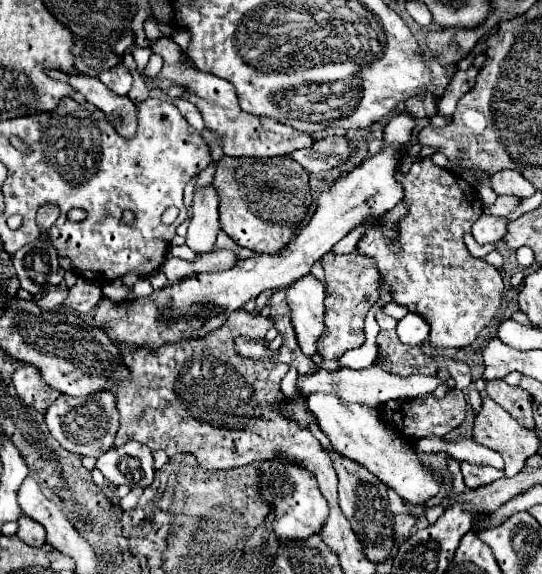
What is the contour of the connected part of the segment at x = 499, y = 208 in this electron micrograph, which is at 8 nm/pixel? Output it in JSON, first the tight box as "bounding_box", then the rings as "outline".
{"bounding_box":[484,196,522,216],"outline":[[[498,196],[494,206],[484,208],[484,212],[490,212],[494,216],[508,216],[510,210],[514,210],[520,204],[520,200],[522,198],[518,198],[518,196]]]}

